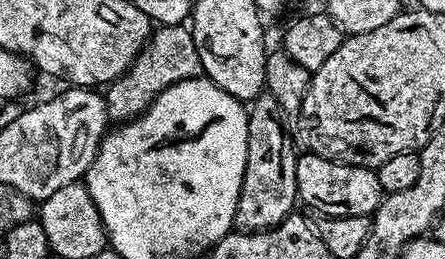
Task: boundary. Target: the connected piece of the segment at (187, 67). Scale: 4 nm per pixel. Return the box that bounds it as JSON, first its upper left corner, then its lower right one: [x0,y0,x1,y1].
[105,25,203,123]

